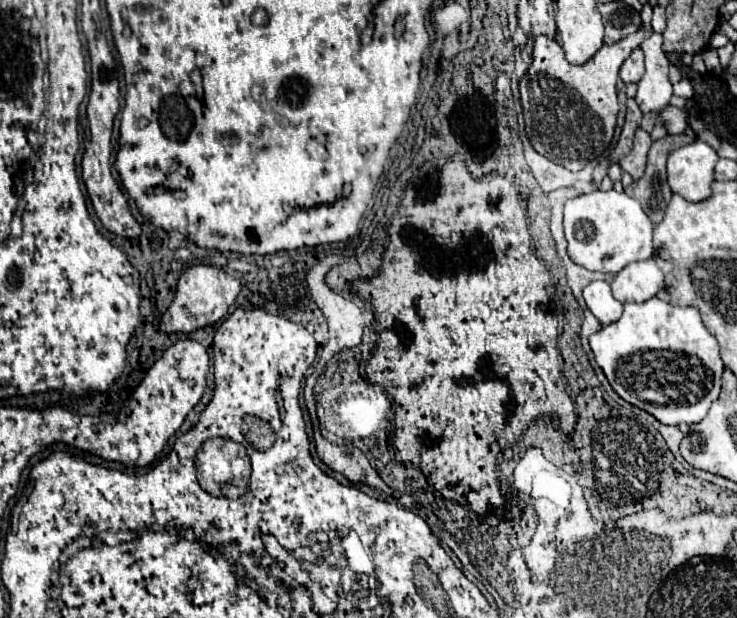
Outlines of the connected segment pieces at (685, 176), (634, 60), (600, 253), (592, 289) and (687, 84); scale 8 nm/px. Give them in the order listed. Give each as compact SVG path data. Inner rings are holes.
M696 140L674 150L668 158L668 184L674 194L680 194L688 202L702 202L712 194L710 184L714 182L714 166L718 162L718 154L706 142Z
M636 48L630 54L630 58L622 64L620 78L628 84L628 82L640 82L642 76L644 76L644 54L640 48Z
M596 190L596 192L582 194L582 196L576 196L576 198L568 200L566 206L564 206L564 228L566 228L570 258L578 266L584 266L588 270L618 274L626 264L630 264L634 260L646 260L646 258L654 256L654 244L652 244L654 224L650 222L648 214L642 210L642 204L636 198L630 198L624 192Z
M604 280L590 282L584 288L584 300L600 324L612 324L622 316L622 304L612 296L612 288Z
M682 78L681 81L673 85L673 92L679 97L690 99L693 97L693 85L687 78Z

